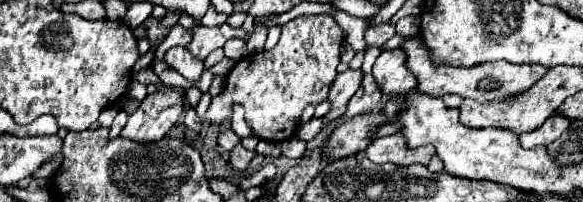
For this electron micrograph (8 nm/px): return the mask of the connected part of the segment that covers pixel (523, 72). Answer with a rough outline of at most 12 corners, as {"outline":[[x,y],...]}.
{"outline":[[406,40],[418,90],[476,102],[530,90],[546,66],[486,62],[434,68],[422,40]]}

